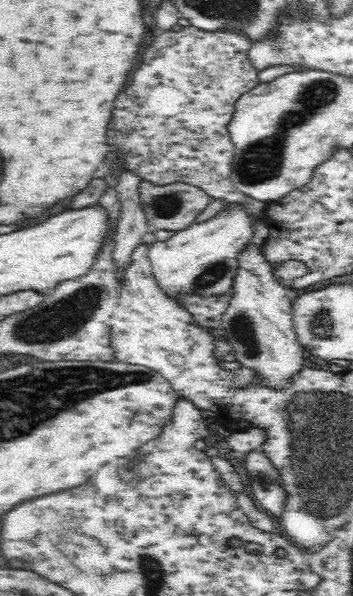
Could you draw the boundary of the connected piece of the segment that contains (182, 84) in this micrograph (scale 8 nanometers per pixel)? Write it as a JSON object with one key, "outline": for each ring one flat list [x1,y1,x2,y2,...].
{"outline":[[192,25,164,30,160,34,141,53,139,67,133,71,131,81,125,83,125,89,119,91,111,111,113,119,109,127,119,131,113,143,121,143,127,159,125,167,137,172,141,180,145,179,156,185,169,185,175,181,197,185,211,198,223,199,227,205,240,205,251,216,261,218,265,202,251,199,233,186,231,165,235,146,227,133,227,122,235,111,232,106,235,105,235,100,249,87,257,85,257,71,246,58,246,51,252,43,237,31,209,32]]}

